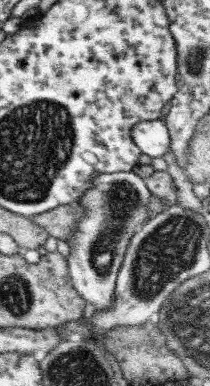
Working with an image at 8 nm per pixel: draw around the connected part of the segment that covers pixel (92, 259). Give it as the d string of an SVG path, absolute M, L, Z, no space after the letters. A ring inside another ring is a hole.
M120 172L100 174L95 179L94 187L86 191L80 200L80 204L86 209L87 216L79 223L79 232L68 241L72 247L70 258L67 259L68 269L70 269L75 290L98 311L110 311L115 306L117 281L128 247L140 228L151 219L152 214L147 209L147 205L151 202L151 194L147 179L140 178L134 172Z

